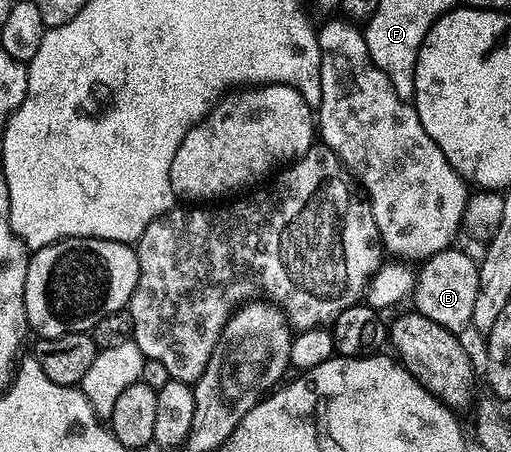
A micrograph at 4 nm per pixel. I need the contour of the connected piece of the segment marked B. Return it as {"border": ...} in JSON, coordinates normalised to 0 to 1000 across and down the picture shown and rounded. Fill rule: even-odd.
{"border":[[[869,551],[828,582],[830,593],[816,608],[806,670],[816,692],[838,699],[838,708],[861,717],[861,726],[877,726],[888,739],[902,741],[904,728],[924,715],[924,681],[932,675],[935,644],[937,582],[930,573],[926,580],[908,555],[888,551]]]}

